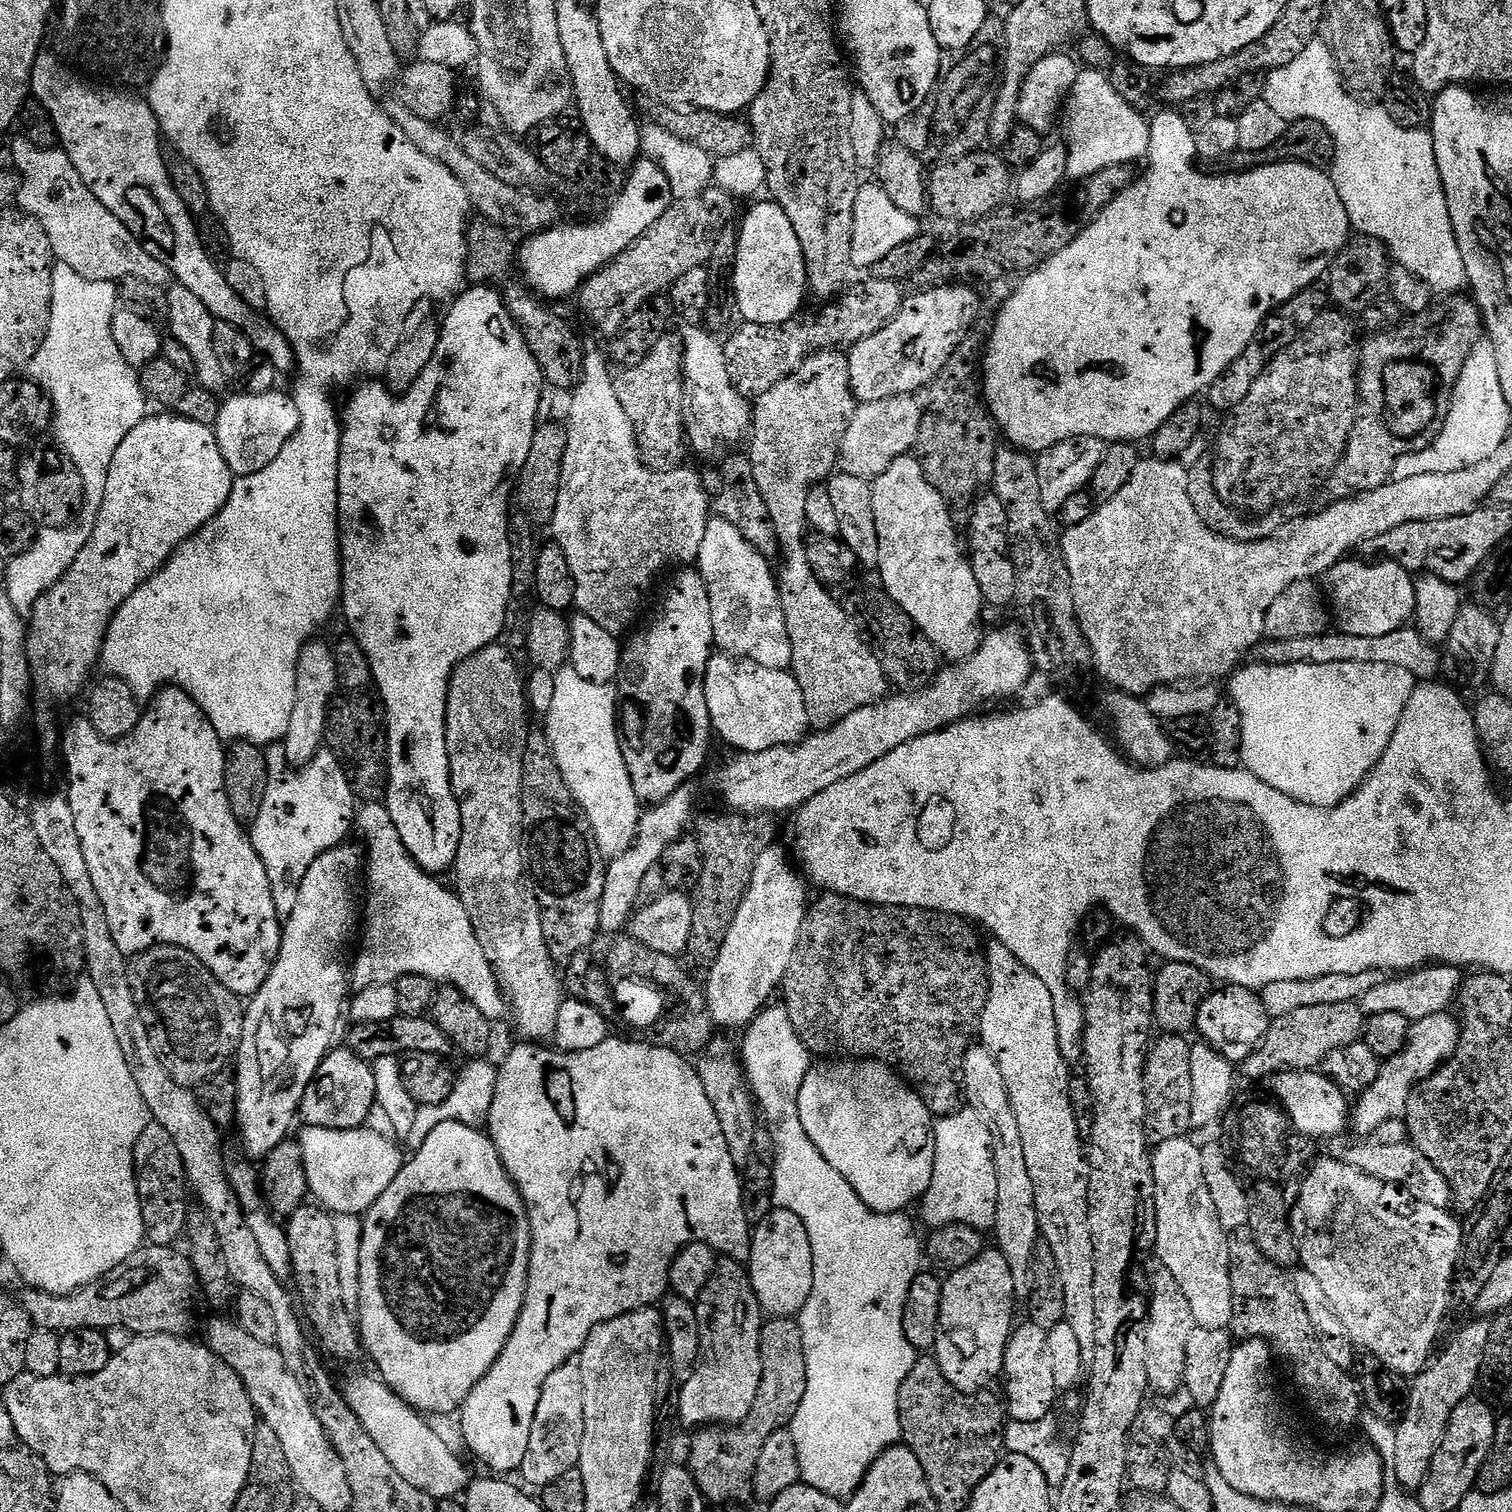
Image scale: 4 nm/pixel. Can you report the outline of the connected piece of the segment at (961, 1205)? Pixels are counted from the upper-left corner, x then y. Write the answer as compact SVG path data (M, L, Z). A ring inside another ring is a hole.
M960 1107L941 1115L939 1127L932 1129L934 1166L932 1181L922 1198L922 1205L924 1204L925 1216L934 1217L935 1225L971 1226L984 1230L987 1224L989 1227L995 1221L998 1202L998 1178L992 1157L992 1131L973 1108Z

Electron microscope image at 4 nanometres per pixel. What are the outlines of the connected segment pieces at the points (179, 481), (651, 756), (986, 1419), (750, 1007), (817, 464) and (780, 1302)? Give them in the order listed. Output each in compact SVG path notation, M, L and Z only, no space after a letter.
M149 414L141 424L134 426L134 430L130 430L130 434L126 434L124 445L112 462L106 502L95 539L80 548L64 577L31 605L30 620L38 620L40 626L44 626L44 632L50 628L50 640L54 640L56 646L60 646L62 638L68 642L72 638L72 656L82 652L82 668L84 664L95 665L101 659L108 625L126 598L160 571L184 541L212 523L232 493L234 473L230 466L226 466L226 458L222 458L215 431L202 422L167 415Z
M680 570L676 577L672 580L672 585L664 592L664 601L660 604L660 609L652 616L652 621L645 626L641 632L633 631L631 633L632 641L625 643L622 648L620 657L620 674L618 677L619 689L619 727L622 729L623 748L625 756L626 771L629 774L630 786L637 791L638 798L641 803L653 804L660 803L674 793L684 783L688 782L688 778L692 777L700 767L708 760L708 747L714 741L714 733L712 731L712 719L710 718L710 710L706 702L706 670L708 663L712 661L714 655L714 626L712 625L712 615L710 614L710 594L708 588L704 584L704 579L700 577L699 571L696 570Z
M924 1354L906 1374L900 1387L900 1431L902 1440L918 1458L924 1477L934 1489L937 1504L947 1506L953 1500L967 1505L976 1487L989 1476L1002 1456L1002 1433L1006 1427L1006 1412L989 1394L969 1394L957 1390L942 1374L940 1364L931 1355Z
M772 850L759 855L750 891L712 971L709 1003L713 1015L724 1021L729 1030L743 1029L752 1023L753 1017L772 998L772 991L783 985L790 962L796 957L806 903L801 877L791 872L782 853Z
M842 344L822 346L812 352L804 350L804 356L794 360L794 368L784 372L782 378L757 400L753 401L753 442L748 447L751 462L752 481L755 483L765 503L772 526L776 516L800 516L800 560L804 560L804 568L812 568L809 555L806 554L807 537L810 532L810 494L812 488L825 483L839 467L841 439L849 429L850 421L858 407L850 386L850 366L848 352Z
M787 1210L775 1211L760 1225L755 1225L750 1275L763 1311L776 1318L792 1318L806 1306L806 1298L810 1298L814 1286L814 1258L808 1231L799 1217Z

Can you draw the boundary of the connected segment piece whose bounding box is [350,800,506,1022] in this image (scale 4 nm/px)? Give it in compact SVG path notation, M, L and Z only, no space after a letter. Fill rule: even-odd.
M370 800L364 802L364 805L359 805L354 816L354 828L360 831L360 836L364 840L368 840L370 846L368 848L368 856L366 852L366 868L372 871L372 881L368 884L368 897L363 897L362 900L362 932L364 928L364 937L360 940L360 949L356 952L356 961L353 962L352 968L350 964L350 984L353 989L369 988L370 986L378 986L379 984L396 984L404 976L424 976L426 979L433 982L443 982L445 985L452 985L460 991L470 1002L478 1006L478 1010L482 1012L486 1019L491 1022L496 1022L500 1015L506 1010L506 996L502 991L501 981L498 979L497 969L494 967L493 961L490 959L490 953L480 935L476 931L476 925L472 923L470 914L466 910L466 906L461 902L455 891L447 892L442 885L439 884L437 877L432 874L425 874L416 867L416 860L406 850L405 844L402 842L401 835L391 821L390 814L387 812L383 803Z

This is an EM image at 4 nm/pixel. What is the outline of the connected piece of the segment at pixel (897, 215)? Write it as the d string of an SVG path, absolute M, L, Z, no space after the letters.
M872 180L858 190L853 202L853 230L852 230L852 268L855 271L871 271L878 262L886 258L897 246L910 242L921 235L921 219L911 212L906 212L893 202L883 184Z

